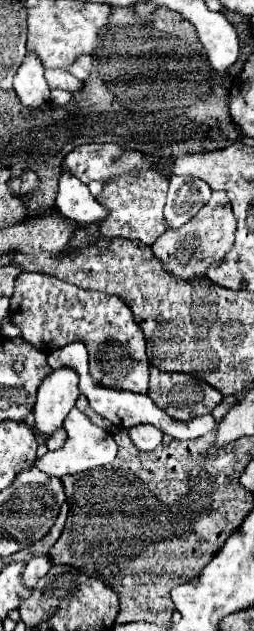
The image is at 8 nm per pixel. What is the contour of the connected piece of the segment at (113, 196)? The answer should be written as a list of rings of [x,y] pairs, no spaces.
[[[141,171],[139,177],[133,175],[121,175],[109,183],[105,183],[103,193],[97,197],[99,203],[105,203],[109,207],[109,219],[101,223],[101,227],[85,227],[83,231],[77,231],[71,247],[79,247],[83,243],[95,241],[99,235],[103,237],[125,237],[125,239],[139,239],[145,245],[153,245],[161,233],[165,233],[165,221],[163,221],[163,207],[167,197],[169,181],[157,171]]]

